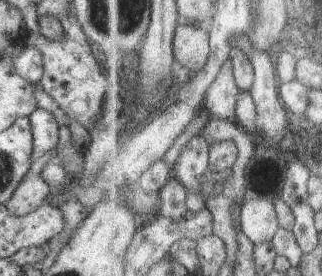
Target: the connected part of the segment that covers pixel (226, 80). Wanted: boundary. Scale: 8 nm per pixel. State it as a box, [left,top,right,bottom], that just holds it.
[206,58,241,120]

